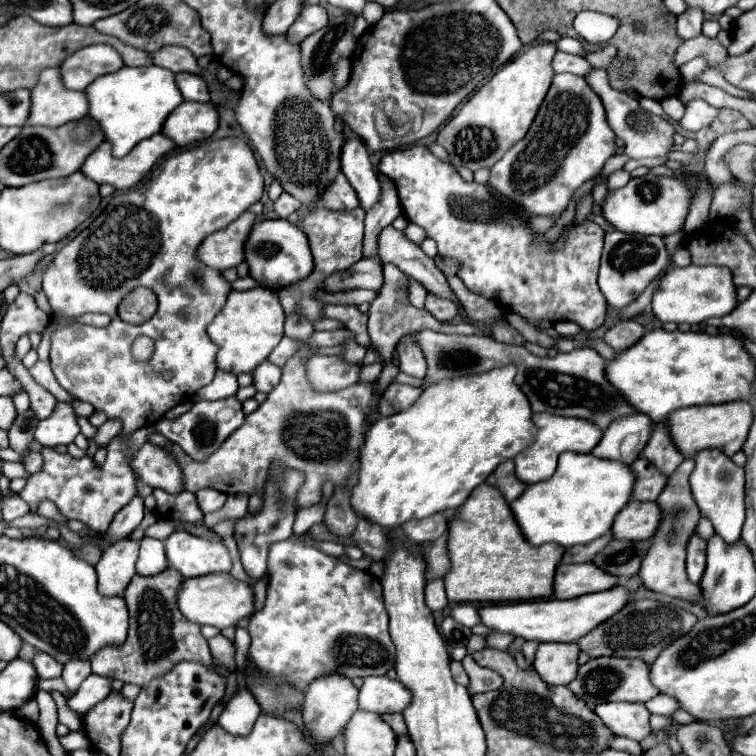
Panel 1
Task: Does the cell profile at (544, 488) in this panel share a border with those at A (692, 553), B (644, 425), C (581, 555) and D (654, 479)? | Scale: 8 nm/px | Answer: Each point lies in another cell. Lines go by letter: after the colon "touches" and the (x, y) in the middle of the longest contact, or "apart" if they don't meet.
A: apart
B: touches (610, 459)
C: touches (589, 542)
D: touches (634, 480)

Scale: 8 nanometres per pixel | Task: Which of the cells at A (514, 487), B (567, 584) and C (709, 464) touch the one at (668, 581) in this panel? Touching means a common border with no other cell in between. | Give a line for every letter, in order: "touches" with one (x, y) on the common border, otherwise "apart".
A: apart
B: apart
C: touches (690, 487)

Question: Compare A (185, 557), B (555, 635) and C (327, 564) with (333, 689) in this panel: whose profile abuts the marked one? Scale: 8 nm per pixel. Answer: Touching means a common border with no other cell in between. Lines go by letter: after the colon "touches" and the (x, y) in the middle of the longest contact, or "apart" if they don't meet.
A: apart
B: apart
C: touches (327, 675)

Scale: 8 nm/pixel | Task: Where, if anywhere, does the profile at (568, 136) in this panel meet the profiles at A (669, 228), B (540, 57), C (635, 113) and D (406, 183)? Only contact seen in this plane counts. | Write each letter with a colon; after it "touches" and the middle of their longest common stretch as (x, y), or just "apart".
A: apart
B: touches (530, 125)
C: touches (602, 106)
D: touches (503, 196)

